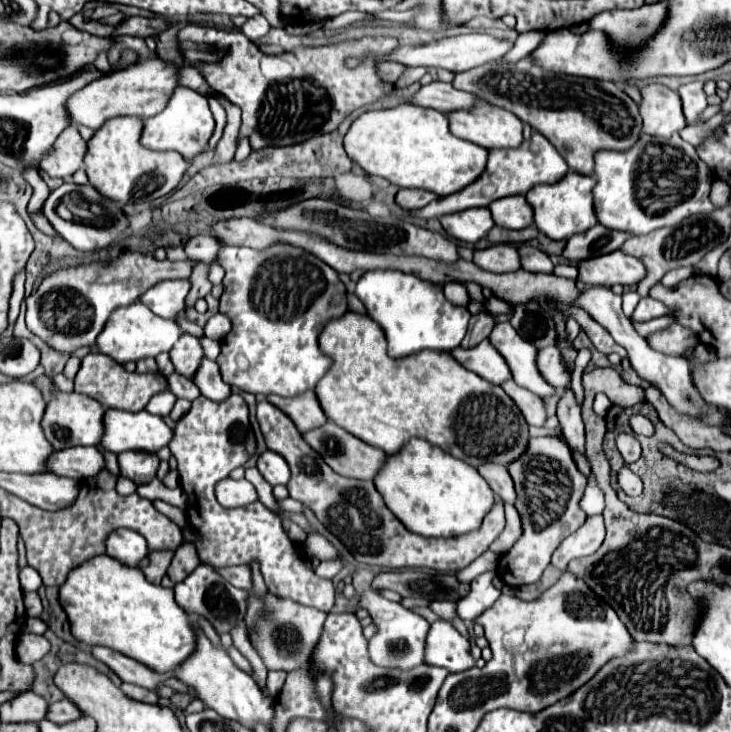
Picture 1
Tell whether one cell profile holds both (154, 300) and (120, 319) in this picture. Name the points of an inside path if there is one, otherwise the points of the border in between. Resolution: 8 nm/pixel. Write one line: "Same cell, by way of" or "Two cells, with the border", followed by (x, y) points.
Two cells, with the border (140, 301), (141, 304), (144, 304), (149, 310), (152, 310), (157, 316), (160, 316), (161, 318), (178, 318)

